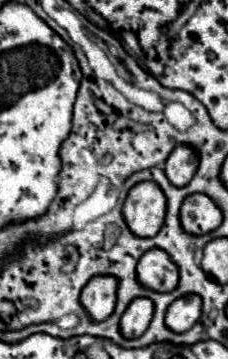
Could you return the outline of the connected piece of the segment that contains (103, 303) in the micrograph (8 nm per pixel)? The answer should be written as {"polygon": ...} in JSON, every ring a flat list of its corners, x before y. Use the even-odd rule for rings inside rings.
{"polygon":[[95,276,81,290,79,302,93,322,101,322,115,310,117,280,113,276]]}

